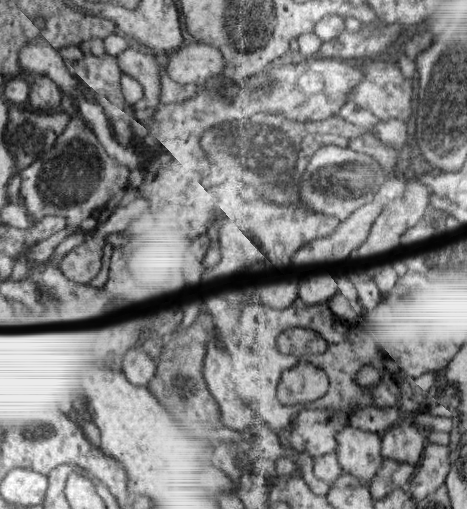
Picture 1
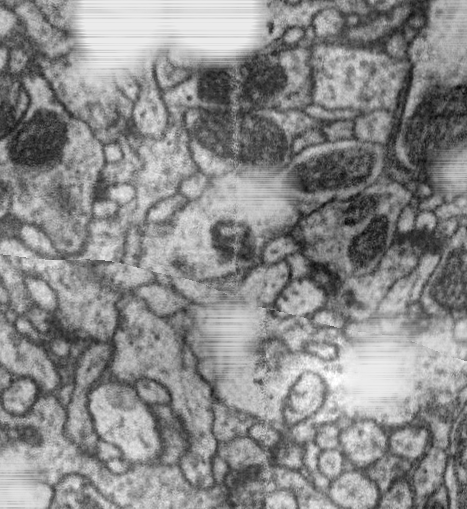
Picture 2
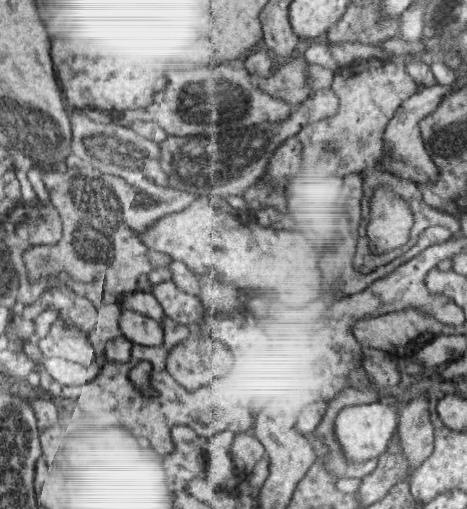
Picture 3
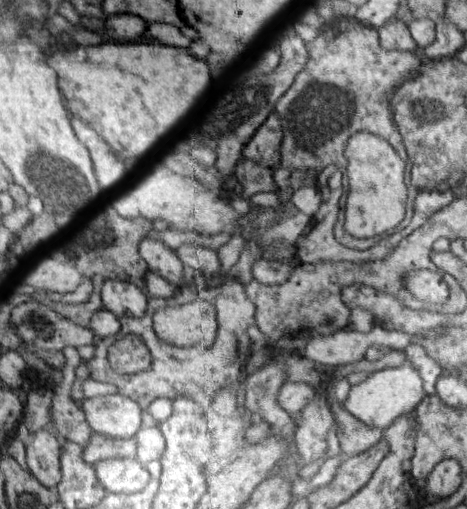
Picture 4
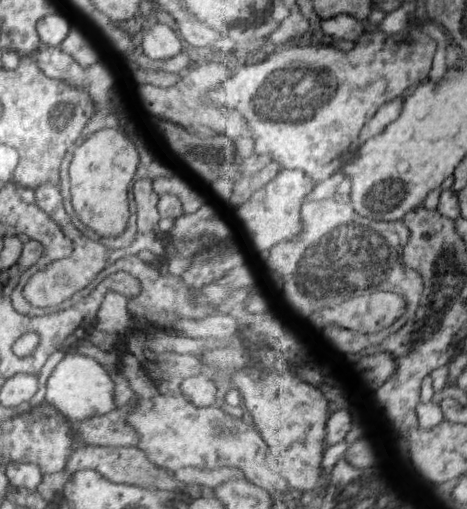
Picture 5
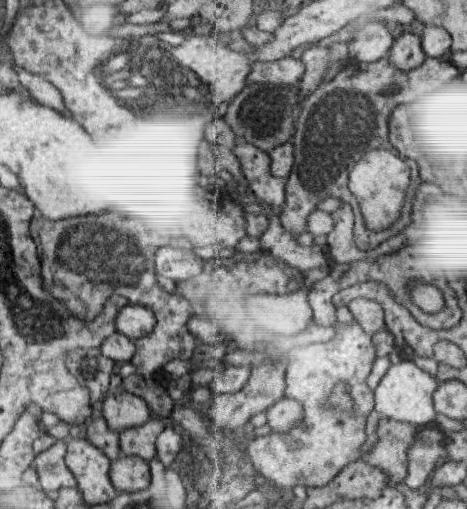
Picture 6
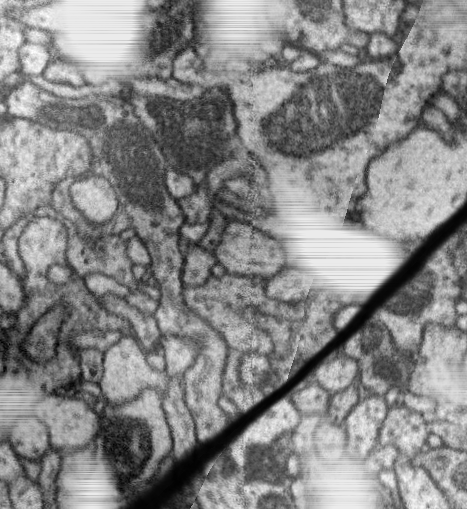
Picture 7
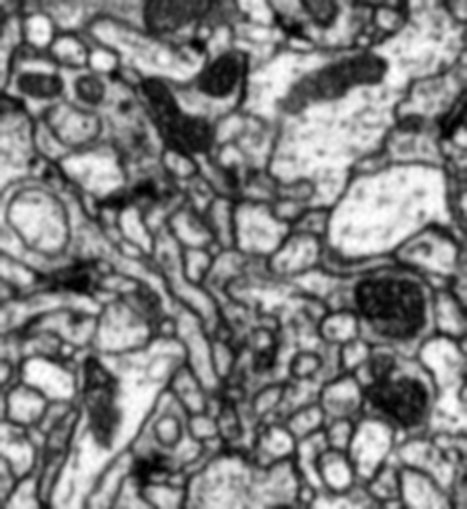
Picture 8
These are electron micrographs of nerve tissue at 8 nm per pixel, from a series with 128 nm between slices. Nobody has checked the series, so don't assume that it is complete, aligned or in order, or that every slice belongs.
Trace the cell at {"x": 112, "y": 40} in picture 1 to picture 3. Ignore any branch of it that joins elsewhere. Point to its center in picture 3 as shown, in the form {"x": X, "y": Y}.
{"x": 317, "y": 54}

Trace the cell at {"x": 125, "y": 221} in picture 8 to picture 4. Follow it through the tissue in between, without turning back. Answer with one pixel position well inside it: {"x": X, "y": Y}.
{"x": 306, "y": 200}

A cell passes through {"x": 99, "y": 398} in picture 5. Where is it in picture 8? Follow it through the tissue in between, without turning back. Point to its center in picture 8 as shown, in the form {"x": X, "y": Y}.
{"x": 57, "y": 384}

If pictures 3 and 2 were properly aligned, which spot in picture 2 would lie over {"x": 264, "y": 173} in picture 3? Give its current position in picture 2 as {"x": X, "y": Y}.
{"x": 183, "y": 151}

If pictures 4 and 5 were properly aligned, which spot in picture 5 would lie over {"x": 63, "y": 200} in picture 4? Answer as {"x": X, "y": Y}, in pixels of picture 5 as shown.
{"x": 397, "y": 200}

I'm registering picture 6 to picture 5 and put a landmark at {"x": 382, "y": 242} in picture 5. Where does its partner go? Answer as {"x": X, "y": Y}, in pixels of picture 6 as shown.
{"x": 60, "y": 225}

